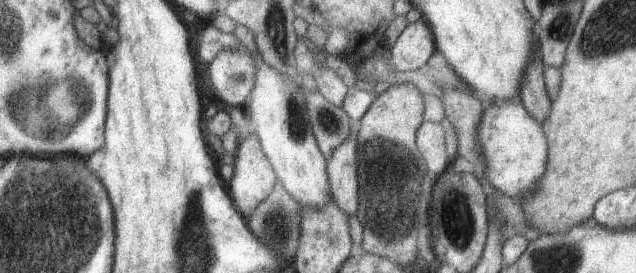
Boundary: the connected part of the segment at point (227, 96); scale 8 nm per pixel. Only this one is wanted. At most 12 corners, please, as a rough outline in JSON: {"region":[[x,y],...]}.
{"region":[[243,46],[206,64],[222,106],[246,106],[255,67]]}

